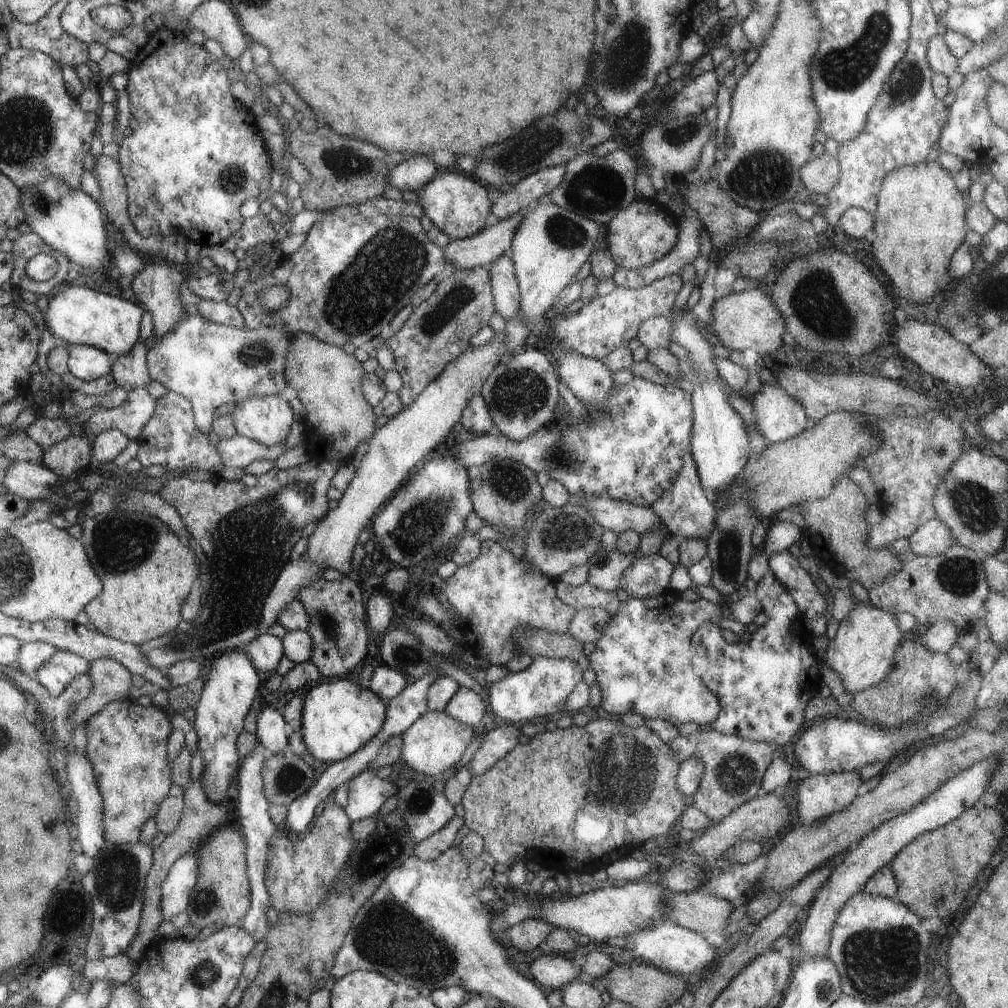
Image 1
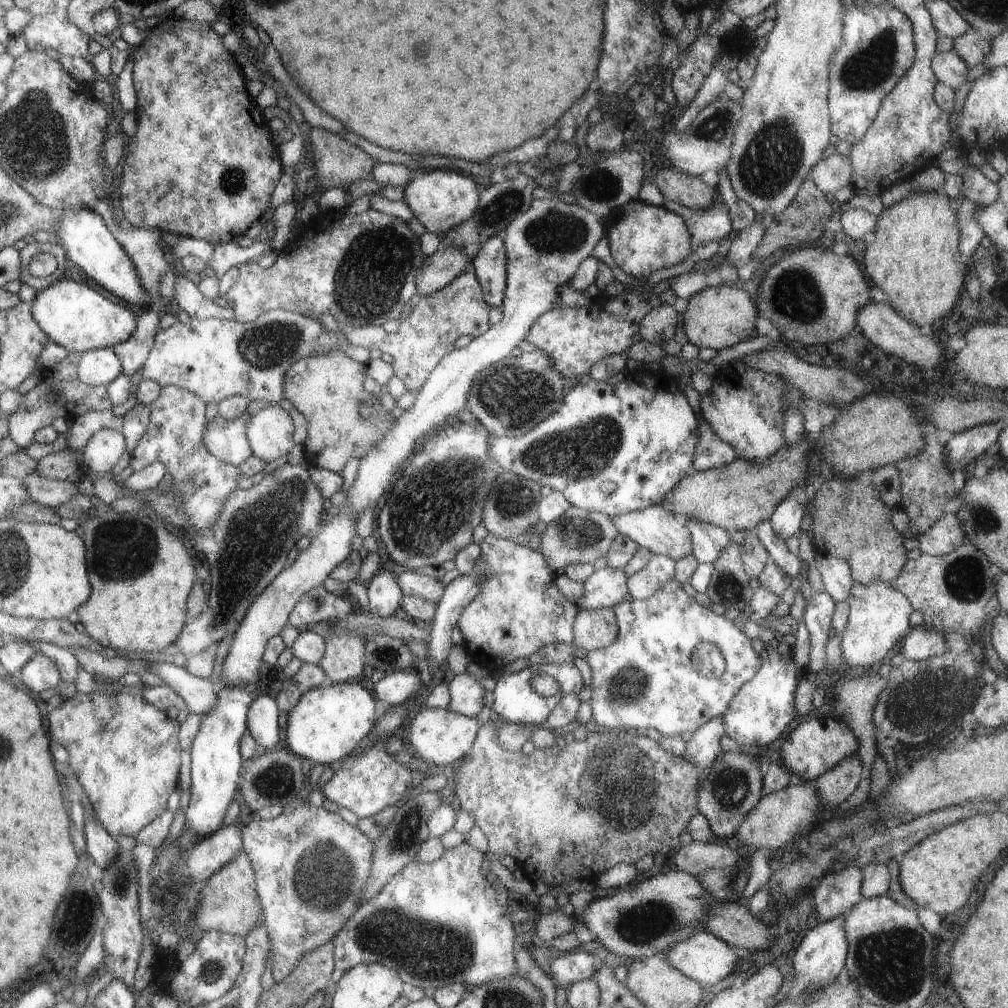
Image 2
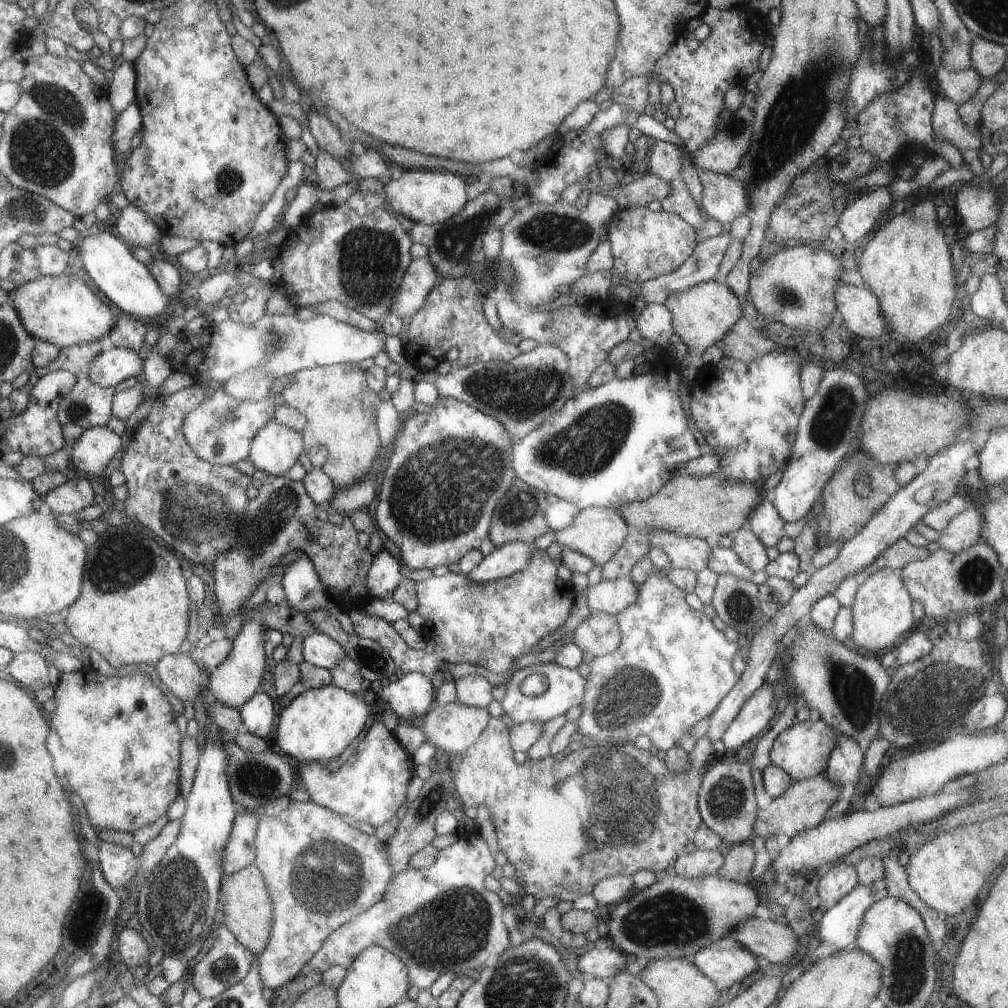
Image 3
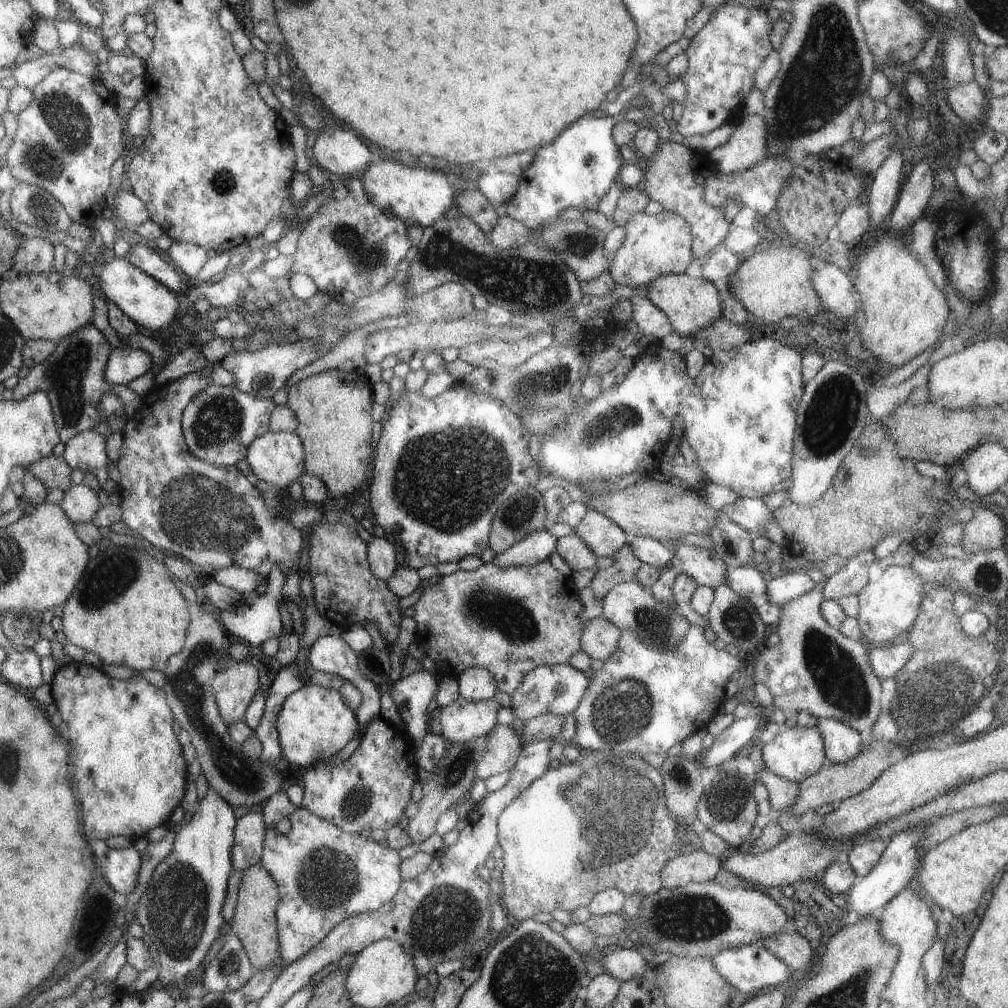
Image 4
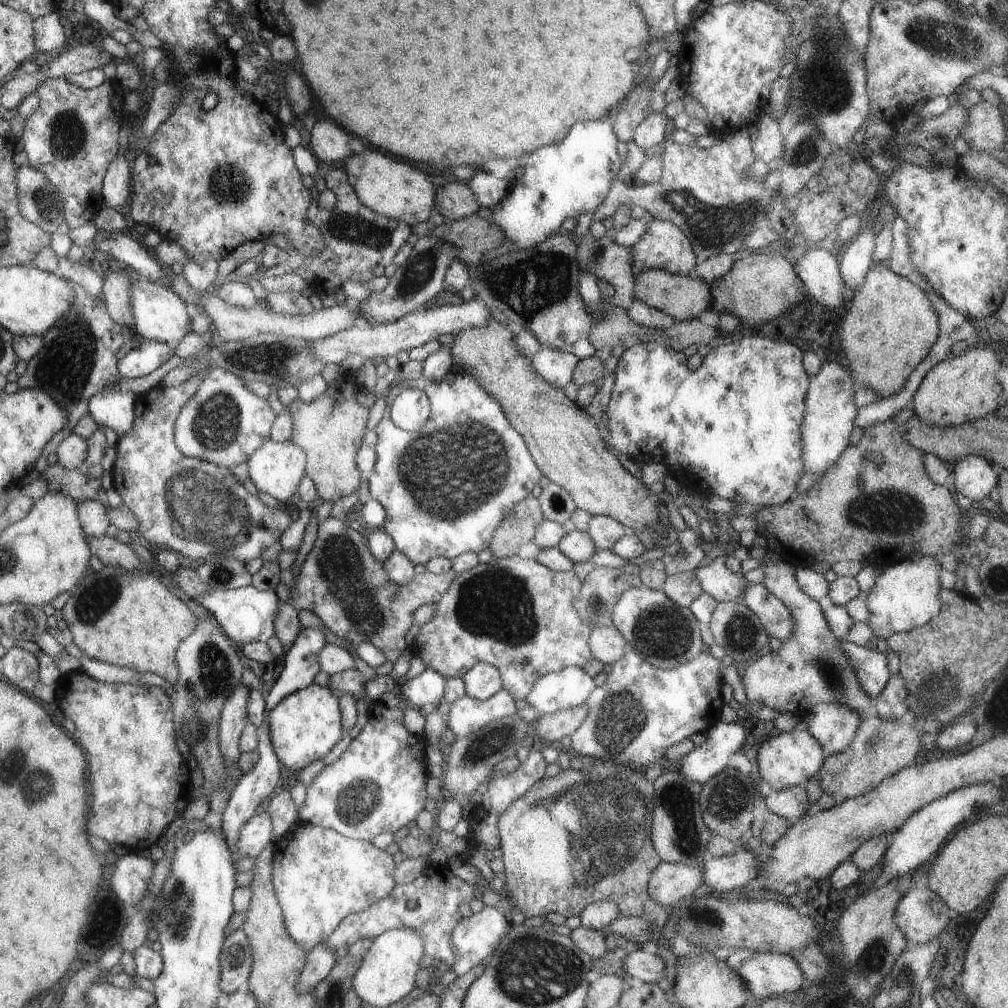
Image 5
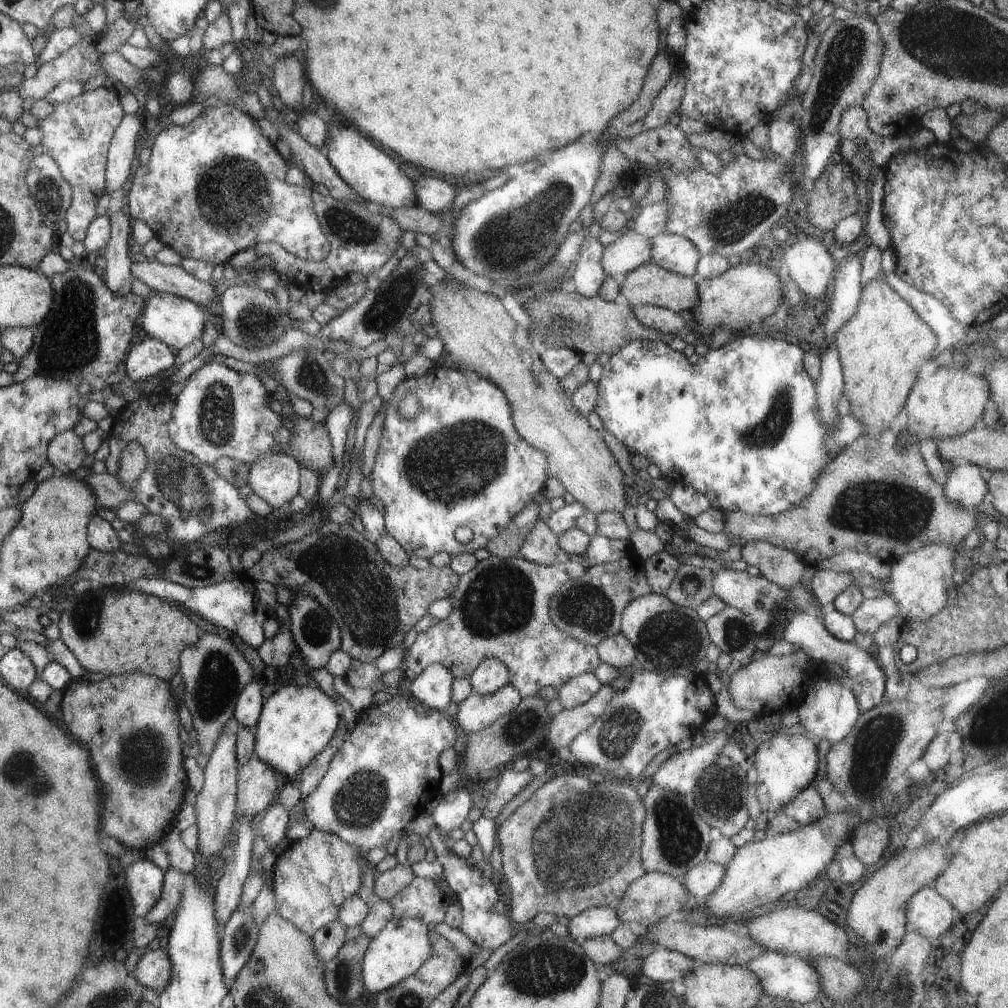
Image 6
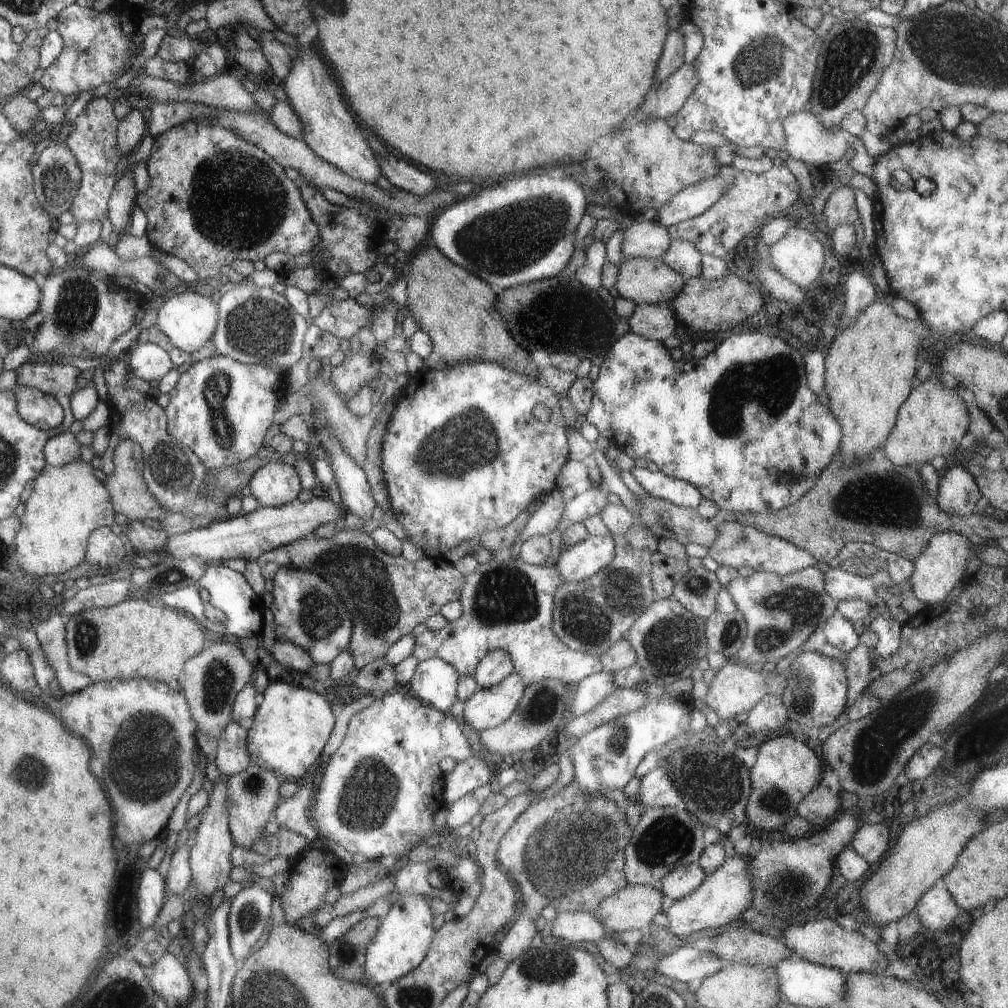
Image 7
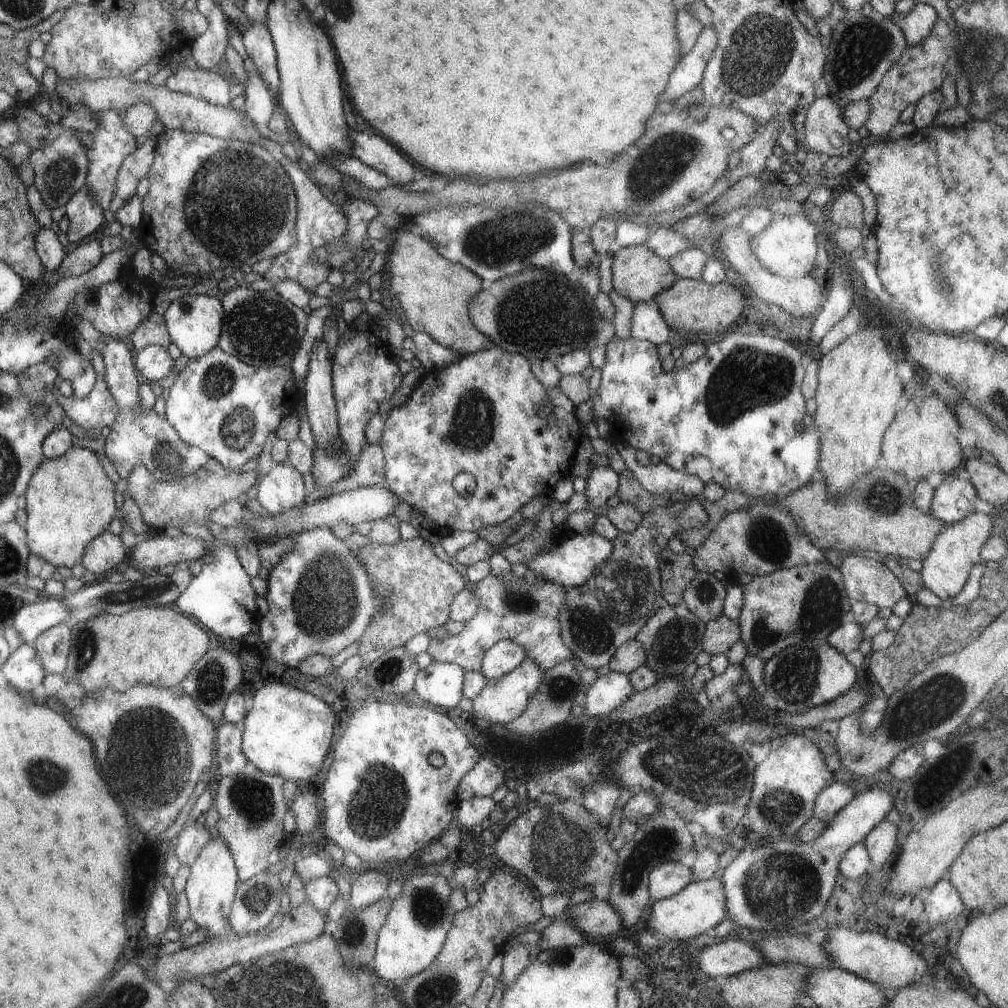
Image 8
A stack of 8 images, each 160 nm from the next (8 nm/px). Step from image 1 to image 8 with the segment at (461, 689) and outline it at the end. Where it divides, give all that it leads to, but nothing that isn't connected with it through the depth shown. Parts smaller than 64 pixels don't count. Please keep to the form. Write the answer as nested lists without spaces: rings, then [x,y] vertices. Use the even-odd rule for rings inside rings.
[[[499,641],[485,651],[479,671],[486,680],[495,680],[514,669],[525,657],[525,649],[516,642]]]

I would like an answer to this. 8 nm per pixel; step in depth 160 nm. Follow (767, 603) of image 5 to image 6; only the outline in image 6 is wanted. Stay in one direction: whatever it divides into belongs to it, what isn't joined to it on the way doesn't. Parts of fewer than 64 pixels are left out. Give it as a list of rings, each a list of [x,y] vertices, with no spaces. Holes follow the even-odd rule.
[[[799,613],[792,615],[784,624],[781,639],[798,646],[805,655],[821,663],[835,663],[843,669],[846,674],[850,691],[855,695],[859,712],[865,712],[879,704],[884,696],[884,678],[879,665],[876,663],[873,652],[861,650],[851,642],[845,642],[831,636],[822,621],[815,615]]]

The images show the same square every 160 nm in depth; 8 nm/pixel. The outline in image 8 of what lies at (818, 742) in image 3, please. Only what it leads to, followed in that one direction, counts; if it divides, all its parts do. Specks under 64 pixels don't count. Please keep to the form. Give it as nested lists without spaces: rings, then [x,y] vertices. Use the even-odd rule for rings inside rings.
[[[799,731],[771,739],[768,749],[767,756],[754,766],[751,798],[737,824],[761,836],[791,839],[797,829],[813,817],[813,801],[822,788],[833,782],[833,772],[825,765],[821,751]]]

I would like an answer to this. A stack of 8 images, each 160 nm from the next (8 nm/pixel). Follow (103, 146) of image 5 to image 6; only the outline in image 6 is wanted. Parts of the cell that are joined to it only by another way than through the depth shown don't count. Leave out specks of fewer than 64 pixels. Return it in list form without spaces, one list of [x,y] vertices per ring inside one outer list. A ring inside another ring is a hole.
[[[98,87],[92,92],[80,93],[69,102],[54,103],[52,113],[37,121],[42,139],[39,143],[43,153],[48,154],[57,165],[60,175],[72,190],[69,206],[64,214],[66,231],[73,240],[81,241],[89,223],[96,217],[95,204],[106,191],[104,170],[106,152],[113,131],[123,118],[119,98]]]

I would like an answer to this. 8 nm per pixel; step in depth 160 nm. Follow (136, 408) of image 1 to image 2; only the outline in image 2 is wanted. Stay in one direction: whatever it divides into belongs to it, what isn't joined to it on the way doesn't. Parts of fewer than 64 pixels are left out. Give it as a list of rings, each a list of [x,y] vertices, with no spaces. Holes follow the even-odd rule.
[[[111,409],[84,412],[73,420],[73,424],[65,433],[65,444],[69,451],[77,454],[89,437],[99,429],[120,430],[122,417],[116,418]]]

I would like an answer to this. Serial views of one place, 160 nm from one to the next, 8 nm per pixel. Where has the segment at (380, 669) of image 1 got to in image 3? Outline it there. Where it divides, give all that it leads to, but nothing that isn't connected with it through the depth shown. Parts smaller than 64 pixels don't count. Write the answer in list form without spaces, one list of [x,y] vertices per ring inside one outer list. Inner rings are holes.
[[[406,672],[385,681],[374,700],[378,711],[390,710],[400,721],[413,723],[433,706],[433,693],[430,677]]]

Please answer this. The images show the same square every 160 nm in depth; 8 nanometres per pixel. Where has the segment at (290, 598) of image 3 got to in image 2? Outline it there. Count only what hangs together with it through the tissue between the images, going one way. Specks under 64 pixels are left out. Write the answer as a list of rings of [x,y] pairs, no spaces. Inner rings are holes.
[[[323,585],[314,586],[310,588],[301,596],[297,604],[290,610],[287,624],[290,624],[296,630],[303,630],[310,624],[319,621],[326,621],[327,619],[342,619],[353,610],[353,602],[345,600],[343,597],[337,597],[325,591]]]

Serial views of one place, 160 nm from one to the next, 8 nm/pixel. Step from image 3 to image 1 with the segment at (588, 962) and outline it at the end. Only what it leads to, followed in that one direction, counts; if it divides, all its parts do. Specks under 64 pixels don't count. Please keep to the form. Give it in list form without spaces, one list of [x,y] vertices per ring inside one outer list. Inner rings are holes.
[[[550,953],[542,954],[538,958],[534,959],[530,970],[533,976],[533,982],[539,984],[539,986],[543,986],[543,988],[552,988],[559,989],[563,985],[574,981],[575,979],[582,978],[582,972],[580,967],[571,963],[569,960],[573,959],[570,957],[569,959],[563,957],[562,955],[553,955]]]

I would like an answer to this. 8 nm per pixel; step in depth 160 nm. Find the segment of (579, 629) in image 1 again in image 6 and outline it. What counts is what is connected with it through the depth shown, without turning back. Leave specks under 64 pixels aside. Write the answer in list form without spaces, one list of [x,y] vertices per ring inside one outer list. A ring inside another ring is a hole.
[[[620,632],[604,638],[594,649],[601,663],[613,668],[625,668],[634,663],[635,649]]]

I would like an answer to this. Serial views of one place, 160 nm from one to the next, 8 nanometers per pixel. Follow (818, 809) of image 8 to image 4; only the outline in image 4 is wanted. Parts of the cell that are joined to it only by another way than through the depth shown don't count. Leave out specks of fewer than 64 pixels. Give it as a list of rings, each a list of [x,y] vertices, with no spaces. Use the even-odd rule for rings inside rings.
[[[764,769],[759,774],[759,783],[768,795],[768,804],[779,812],[787,812],[793,806],[798,791],[798,783],[785,780]]]

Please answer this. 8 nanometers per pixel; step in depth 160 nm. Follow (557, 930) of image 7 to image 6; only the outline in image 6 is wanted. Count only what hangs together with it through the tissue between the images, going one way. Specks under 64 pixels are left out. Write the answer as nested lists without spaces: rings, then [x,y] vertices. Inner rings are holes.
[[[589,907],[572,916],[566,924],[566,930],[573,940],[580,943],[588,938],[609,935],[619,923],[611,907]]]

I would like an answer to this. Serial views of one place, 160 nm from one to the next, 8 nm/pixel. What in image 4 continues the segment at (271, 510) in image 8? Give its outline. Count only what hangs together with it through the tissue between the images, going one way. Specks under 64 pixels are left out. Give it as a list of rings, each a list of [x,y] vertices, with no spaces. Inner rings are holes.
[[[264,432],[249,444],[246,450],[247,464],[250,472],[259,481],[263,481],[270,489],[285,489],[293,480],[297,480],[303,474],[304,452],[302,444],[295,433],[290,432]]]

